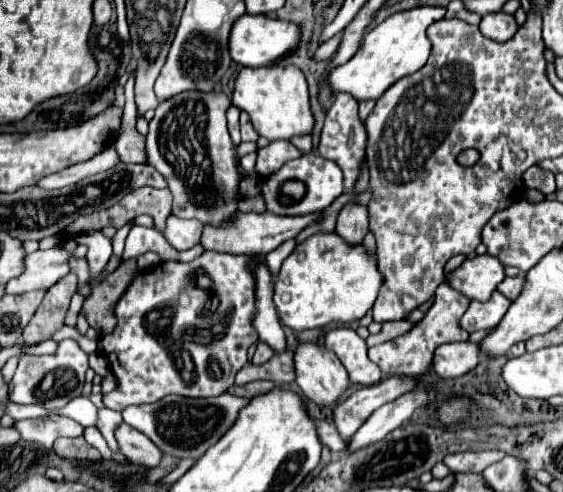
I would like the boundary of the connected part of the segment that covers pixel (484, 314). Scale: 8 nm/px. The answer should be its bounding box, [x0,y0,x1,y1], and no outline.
[461,290,511,332]

